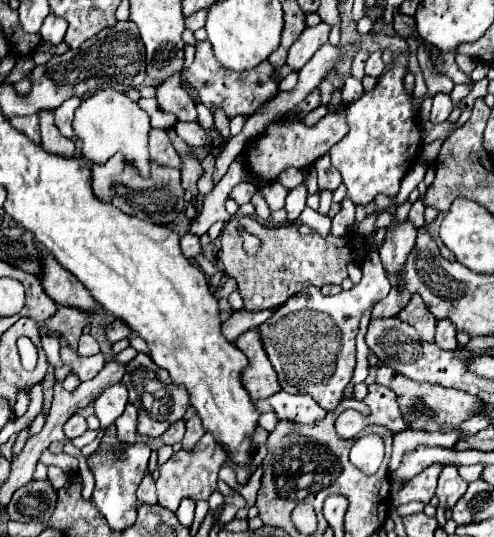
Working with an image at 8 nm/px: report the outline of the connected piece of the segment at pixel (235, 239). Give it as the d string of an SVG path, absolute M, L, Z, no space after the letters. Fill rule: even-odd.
M236 214L226 224L220 234L220 260L224 262L224 270L228 276L234 276L238 282L238 292L244 300L244 308L250 312L272 310L284 304L292 294L300 292L306 286L324 284L342 284L348 278L346 266L350 262L358 262L366 256L366 240L360 234L348 232L344 236L320 236L312 232L308 236L300 236L296 226L286 224L280 228L266 228L254 218ZM242 234L256 234L262 240L262 250L256 256L248 256L242 248Z

